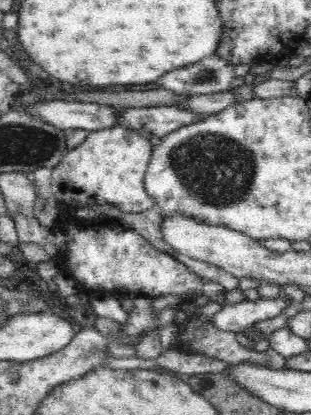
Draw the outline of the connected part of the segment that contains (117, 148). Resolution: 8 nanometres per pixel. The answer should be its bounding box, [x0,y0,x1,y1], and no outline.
[52,126,155,213]

